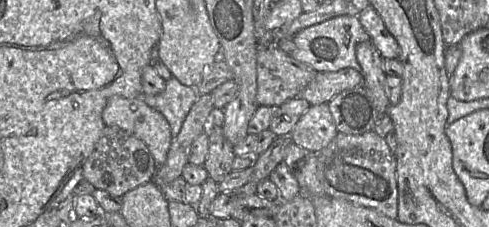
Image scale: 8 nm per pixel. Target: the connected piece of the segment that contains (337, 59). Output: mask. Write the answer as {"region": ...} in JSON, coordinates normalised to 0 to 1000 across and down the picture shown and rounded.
{"region":[[[691,70],[654,106],[624,123],[601,163],[601,220],[595,251],[646,317],[687,317],[706,300],[720,300],[738,317],[728,251],[728,203],[755,181],[757,159],[740,119],[732,70]]]}

